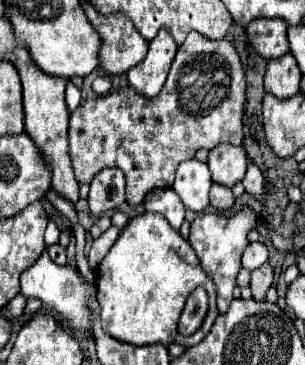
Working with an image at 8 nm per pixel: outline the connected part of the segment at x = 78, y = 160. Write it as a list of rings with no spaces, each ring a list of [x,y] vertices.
[[[191,31],[179,47],[161,93],[153,99],[137,95],[131,87],[79,105],[69,119],[69,155],[78,183],[90,183],[103,167],[119,167],[127,179],[127,203],[139,205],[147,191],[171,187],[179,163],[193,159],[197,149],[213,149],[219,143],[243,145],[243,113],[247,105],[247,81],[241,59],[231,41],[207,39]]]

